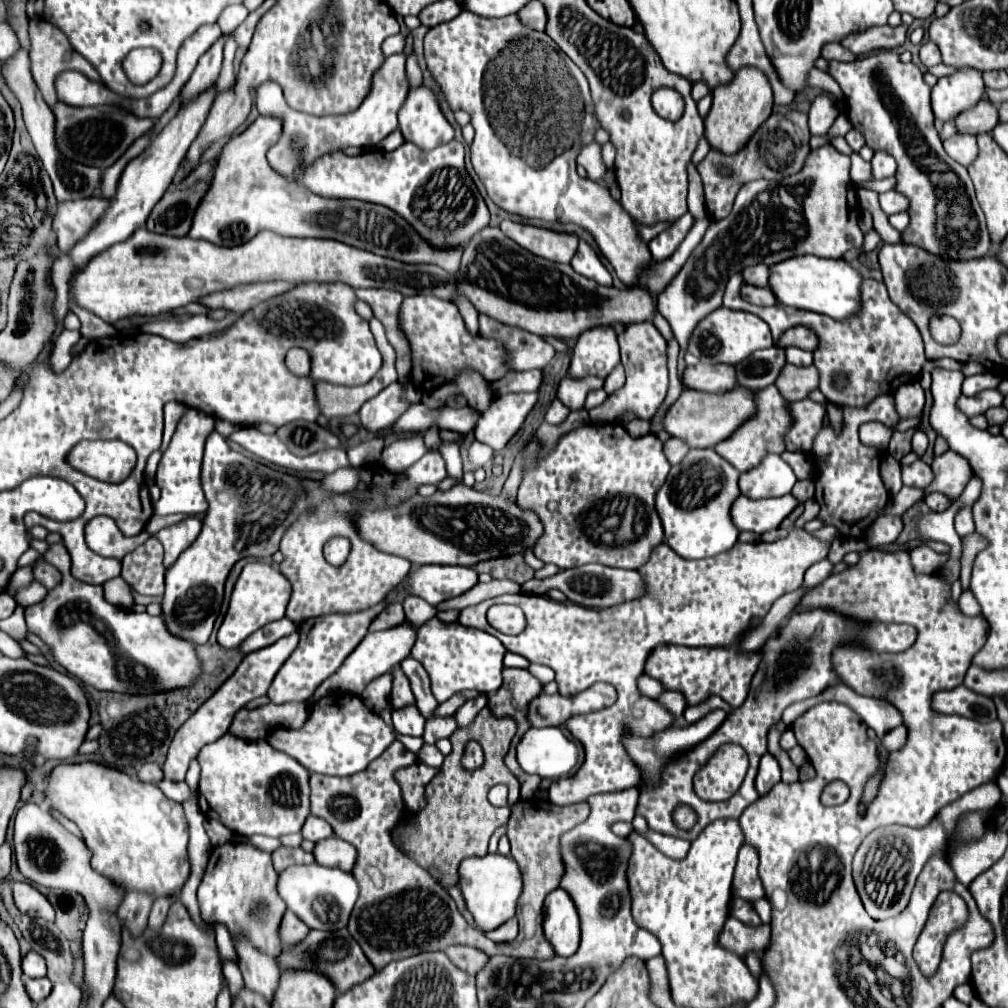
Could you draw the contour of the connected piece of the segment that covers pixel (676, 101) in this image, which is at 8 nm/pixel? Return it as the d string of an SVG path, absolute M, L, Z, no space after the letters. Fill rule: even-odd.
M671 89L655 91L651 97L653 109L665 119L679 119L683 115L683 97L679 93L671 93Z

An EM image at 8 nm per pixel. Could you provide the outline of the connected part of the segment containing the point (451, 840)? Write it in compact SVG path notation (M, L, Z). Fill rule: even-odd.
M483 707L469 729L457 729L449 737L453 751L445 757L445 763L441 765L439 773L427 785L425 791L427 807L413 815L415 825L407 821L395 829L395 841L401 851L411 855L411 859L415 859L421 867L437 865L441 869L443 887L455 885L459 881L459 863L463 859L483 857L487 853L487 845L493 831L509 821L511 807L515 805L515 801L519 801L519 781L503 765L503 757L507 755L509 743L515 733L517 733L515 719L511 717L499 719L491 715L489 707ZM469 741L477 741L485 753L485 763L477 769L465 769L461 763L465 745ZM497 783L505 783L509 787L509 801L505 807L493 807L487 801L487 791Z

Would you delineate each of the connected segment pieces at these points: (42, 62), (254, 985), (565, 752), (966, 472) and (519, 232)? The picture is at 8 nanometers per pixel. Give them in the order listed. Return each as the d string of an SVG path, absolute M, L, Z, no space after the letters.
M31 19L29 23L29 37L31 37L31 53L29 53L29 59L31 59L31 73L33 73L33 79L43 95L43 101L53 107L59 103L57 99L57 91L55 91L55 77L67 69L77 69L81 73L87 73L91 71L89 63L77 53L73 51L73 47L69 45L67 37L63 37L63 33L59 33L59 29L41 19Z
M243 939L235 943L235 949L239 953L239 969L243 973L247 989L263 995L263 999L271 1005L281 977L277 961L251 949L251 945Z
M533 727L517 745L517 761L525 773L561 779L575 771L579 747L559 727Z
M945 451L943 455L935 457L931 469L933 469L933 481L925 489L925 495L931 491L941 491L947 493L947 497L951 497L953 501L959 497L967 481L973 477L969 461L965 461L965 457L953 451Z
M509 219L501 221L501 231L509 239L513 239L517 245L521 245L523 249L547 261L555 261L555 263L569 263L579 243L575 235L555 233L555 231L547 231L547 229L539 229L531 225L521 225Z

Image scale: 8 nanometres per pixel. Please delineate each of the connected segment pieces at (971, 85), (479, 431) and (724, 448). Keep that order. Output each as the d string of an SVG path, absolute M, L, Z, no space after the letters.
M959 69L949 77L941 77L931 91L931 105L937 119L953 121L965 109L971 109L983 97L985 83L981 71Z
M539 393L495 395L491 399L491 405L481 411L475 425L474 435L477 441L489 445L495 451L501 451L519 433L537 401Z
M769 385L767 389L757 391L755 401L757 401L755 417L751 417L747 421L747 425L741 425L741 429L735 431L731 437L727 437L719 445L715 445L715 451L725 461L729 461L739 473L747 473L749 469L755 469L757 465L761 465L761 461L767 453L781 455L785 451L785 435L789 433L789 429L793 425L793 417L791 417L791 409L789 409L791 403L785 401L785 397L781 397L781 393L775 385Z

